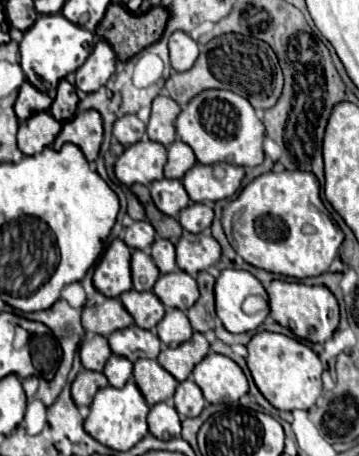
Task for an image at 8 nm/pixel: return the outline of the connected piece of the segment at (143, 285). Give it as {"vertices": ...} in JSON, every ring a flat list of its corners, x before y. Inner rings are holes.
{"vertices":[[135,249,131,257,131,275,135,291,153,291,153,285,161,273,149,253]]}

